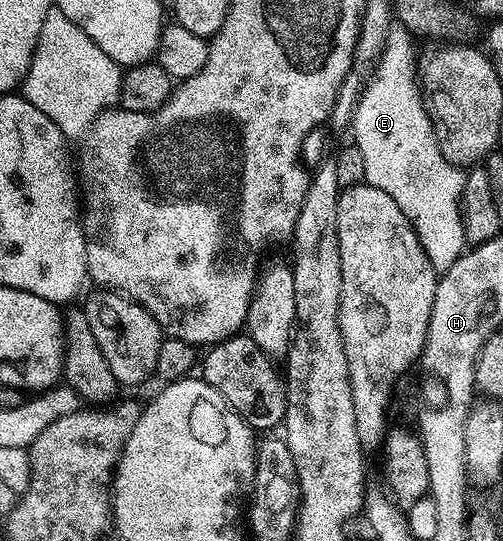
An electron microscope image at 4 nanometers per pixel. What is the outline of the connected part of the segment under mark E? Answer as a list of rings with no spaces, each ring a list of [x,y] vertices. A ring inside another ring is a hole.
[[[397,22],[390,27],[389,33],[385,38],[385,44],[381,47],[381,53],[375,60],[377,69],[374,70],[373,77],[370,80],[366,79],[364,81],[357,103],[351,113],[351,121],[353,120],[353,136],[351,136],[351,140],[352,143],[357,145],[359,154],[363,154],[364,183],[375,186],[379,190],[383,190],[383,194],[391,194],[391,198],[395,198],[399,210],[403,210],[403,214],[409,219],[413,229],[417,231],[417,237],[425,248],[425,253],[431,262],[431,266],[440,274],[448,270],[467,248],[465,243],[465,223],[461,220],[461,191],[465,189],[466,173],[458,165],[447,162],[447,158],[443,158],[443,154],[439,150],[439,142],[437,141],[437,136],[433,133],[433,123],[429,120],[429,110],[425,107],[423,89],[419,83],[419,60],[417,64],[417,52],[413,49],[413,43],[415,43],[414,37],[410,35],[410,32],[404,25]]]

